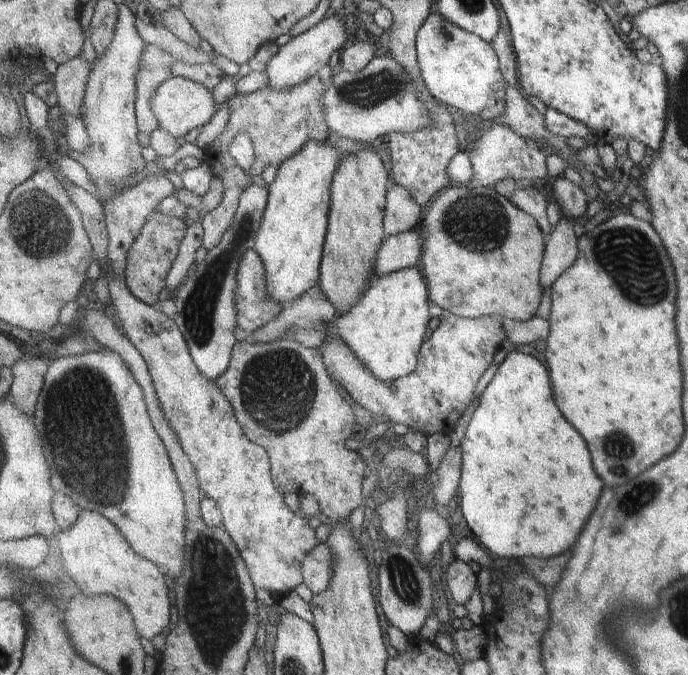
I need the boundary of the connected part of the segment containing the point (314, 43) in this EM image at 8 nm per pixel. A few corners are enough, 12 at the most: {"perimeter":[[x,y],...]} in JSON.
{"perimeter":[[342,13],[290,39],[268,61],[269,88],[305,84],[347,46]]}

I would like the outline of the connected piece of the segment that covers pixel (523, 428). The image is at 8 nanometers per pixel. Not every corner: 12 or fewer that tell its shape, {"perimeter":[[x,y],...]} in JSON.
{"perimeter":[[514,349],[461,440],[460,510],[501,558],[576,546],[599,504],[549,370]]}

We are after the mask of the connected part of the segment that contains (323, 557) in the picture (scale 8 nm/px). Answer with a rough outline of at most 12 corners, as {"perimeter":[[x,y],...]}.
{"perimeter":[[319,543],[303,561],[304,583],[313,594],[329,590],[335,552]]}

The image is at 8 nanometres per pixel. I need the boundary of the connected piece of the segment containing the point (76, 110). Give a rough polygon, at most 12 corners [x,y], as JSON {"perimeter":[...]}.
{"perimeter":[[79,56],[54,74],[57,105],[81,117],[93,67]]}

